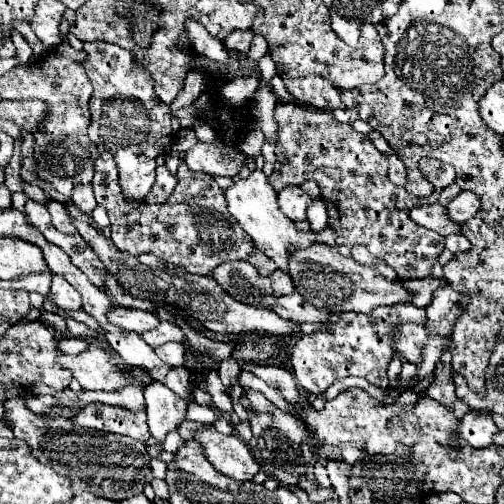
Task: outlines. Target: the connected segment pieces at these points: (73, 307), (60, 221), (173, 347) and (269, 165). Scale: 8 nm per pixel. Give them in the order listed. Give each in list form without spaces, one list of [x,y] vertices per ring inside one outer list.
[[[53,275],[49,297],[51,297],[51,303],[63,311],[77,311],[81,307],[79,293],[61,275]]]
[[[47,201],[45,203],[47,205],[47,211],[51,213],[51,217],[53,217],[53,225],[59,229],[59,231],[63,231],[63,233],[67,233],[67,235],[71,235],[71,233],[75,233],[75,227],[71,225],[71,217],[67,215],[67,209],[61,205],[61,203],[57,203],[57,201]]]
[[[165,343],[161,347],[155,349],[155,353],[173,367],[181,367],[185,365],[185,345],[183,343]]]
[[[269,141],[263,143],[263,159],[263,173],[269,177],[273,172],[273,163],[275,163],[275,145]]]

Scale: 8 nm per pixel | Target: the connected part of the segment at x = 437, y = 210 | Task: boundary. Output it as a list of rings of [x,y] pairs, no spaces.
[[[439,203],[435,205],[425,205],[425,207],[415,207],[411,211],[411,219],[431,231],[437,231],[439,235],[451,235],[451,233],[461,233],[461,225],[451,221],[447,217],[445,207],[441,207]]]

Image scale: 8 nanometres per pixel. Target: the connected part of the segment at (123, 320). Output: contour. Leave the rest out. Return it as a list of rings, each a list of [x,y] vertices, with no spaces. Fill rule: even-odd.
[[[119,305],[111,307],[111,311],[107,313],[107,319],[111,319],[111,323],[117,323],[117,327],[123,327],[125,331],[137,331],[137,333],[155,329],[159,323],[155,313],[141,311],[141,309],[127,309]]]

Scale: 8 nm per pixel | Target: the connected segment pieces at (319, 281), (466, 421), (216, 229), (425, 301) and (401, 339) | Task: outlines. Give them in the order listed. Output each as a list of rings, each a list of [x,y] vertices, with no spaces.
[[[311,245],[307,249],[299,249],[291,255],[289,267],[295,291],[299,291],[315,307],[329,309],[333,313],[369,313],[371,309],[377,309],[381,305],[397,305],[411,301],[411,293],[405,291],[399,281],[387,281],[375,267],[361,265],[355,259],[341,255],[335,247]]]
[[[469,411],[459,421],[459,435],[465,439],[471,447],[483,449],[493,443],[493,435],[499,429],[491,421],[491,411]]]
[[[103,149],[101,157],[95,161],[95,177],[91,185],[97,203],[107,209],[111,239],[121,251],[131,255],[153,253],[165,263],[175,263],[197,275],[209,275],[215,267],[219,267],[219,263],[237,259],[251,263],[261,275],[269,275],[277,269],[263,251],[253,247],[251,237],[239,229],[235,219],[231,219],[223,199],[223,189],[215,183],[215,179],[205,173],[193,173],[185,163],[177,169],[177,187],[171,201],[161,205],[143,203],[139,207],[129,206],[119,189],[119,173],[113,155],[107,149]]]
[[[425,277],[425,279],[409,279],[403,281],[403,285],[413,291],[413,305],[417,307],[427,307],[433,299],[433,293],[437,287],[443,287],[447,283],[445,277],[437,279],[437,277]]]
[[[415,323],[399,325],[395,331],[395,351],[399,351],[409,363],[421,361],[421,349],[427,343],[427,329]]]

